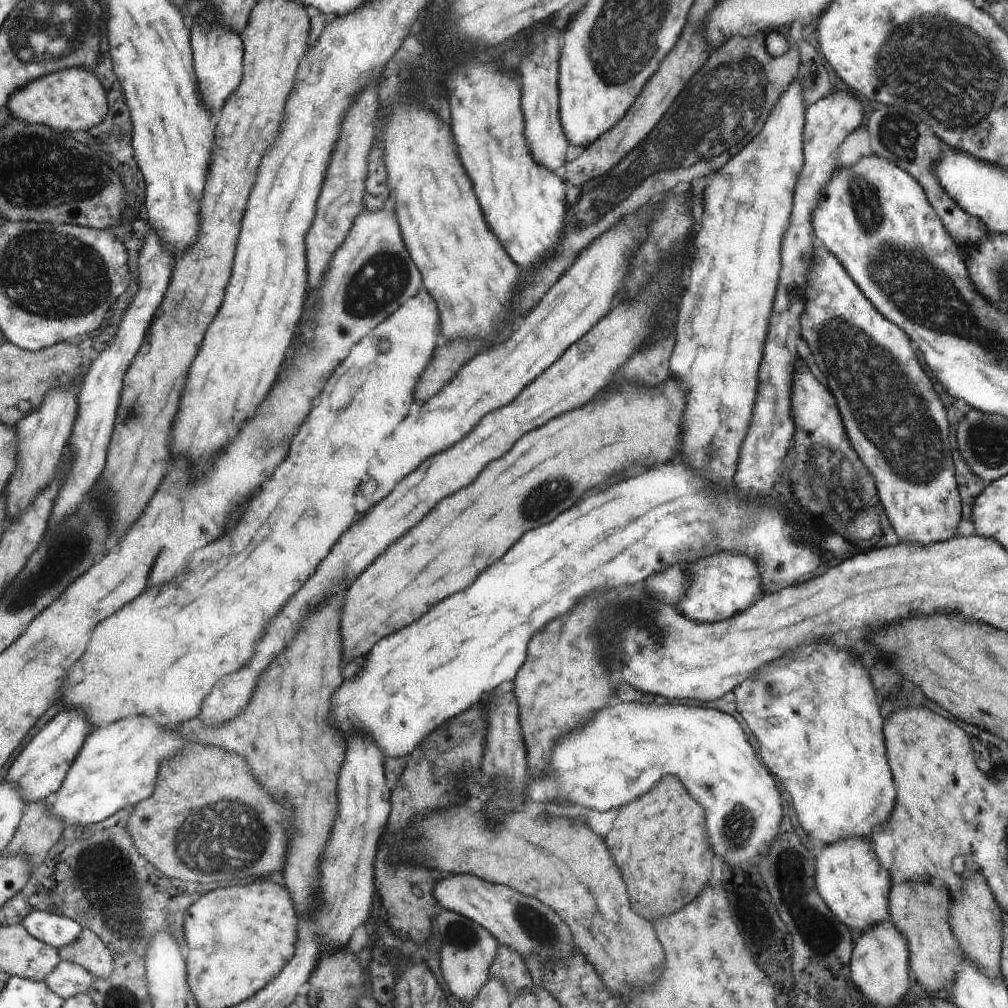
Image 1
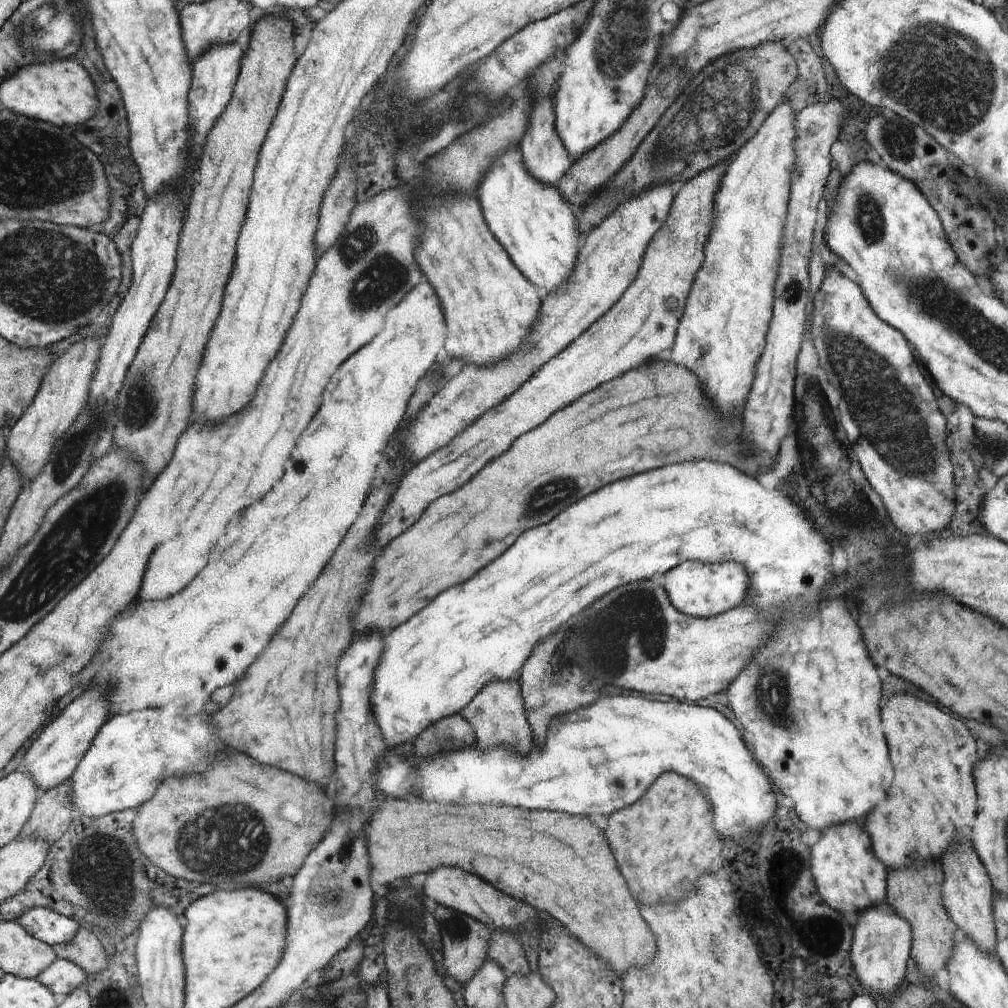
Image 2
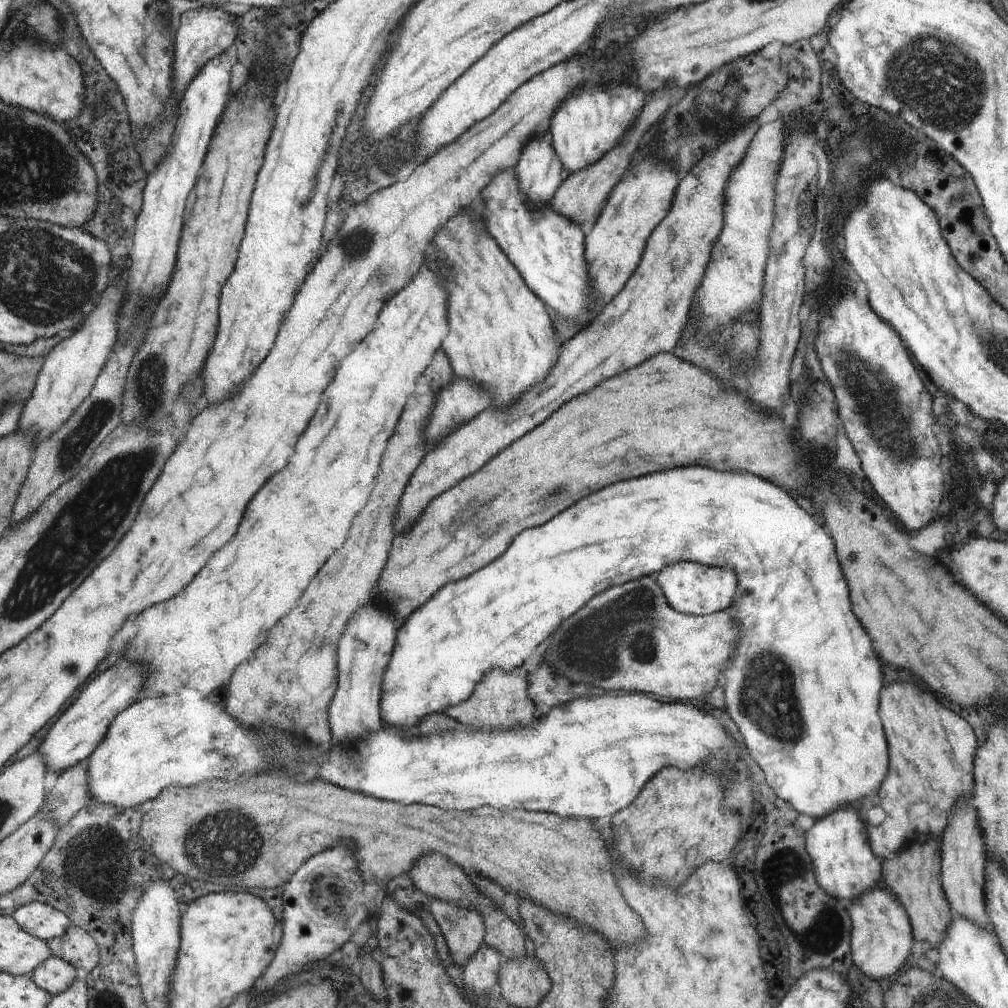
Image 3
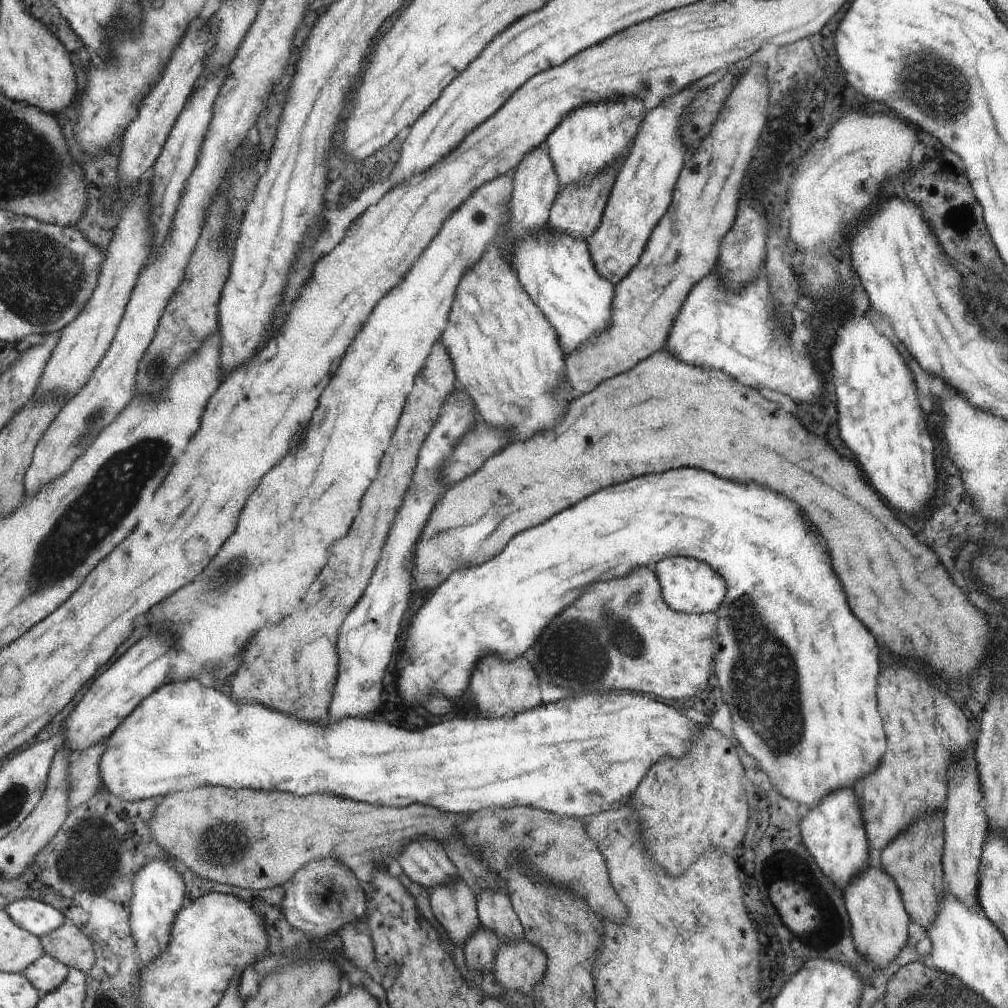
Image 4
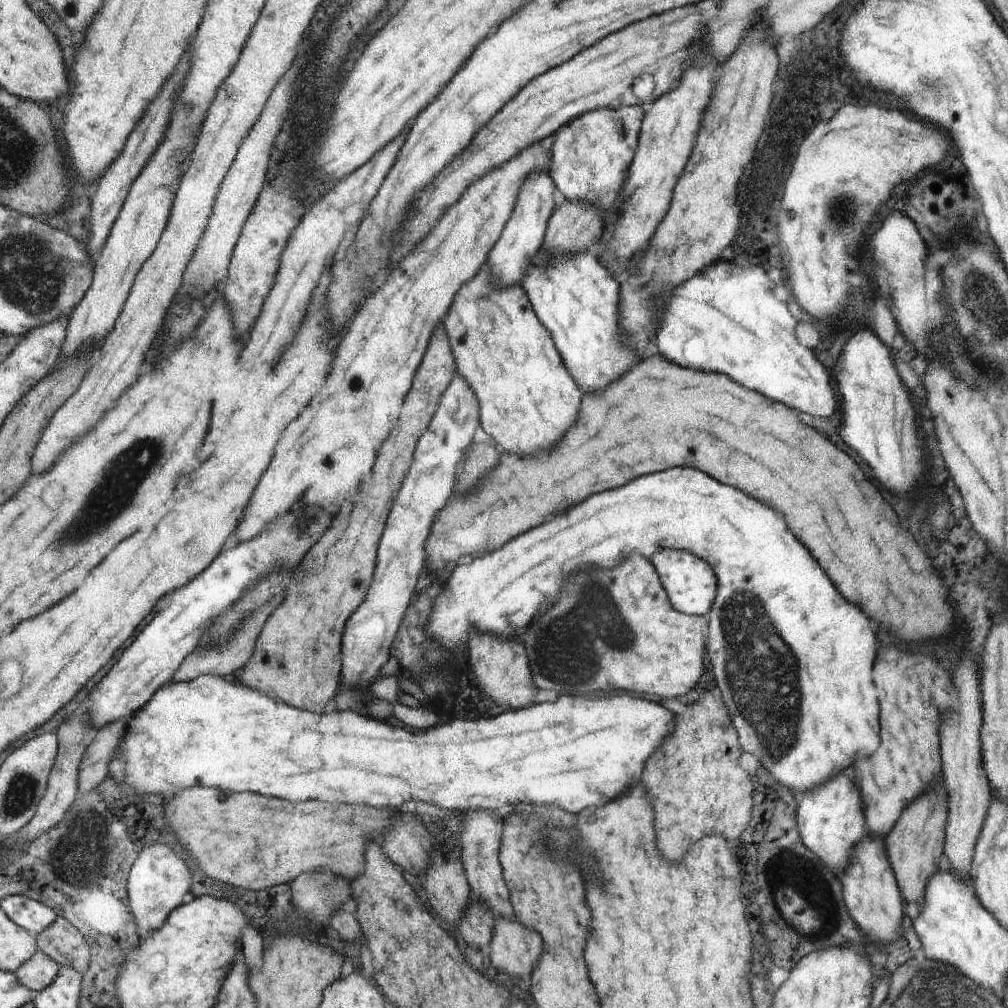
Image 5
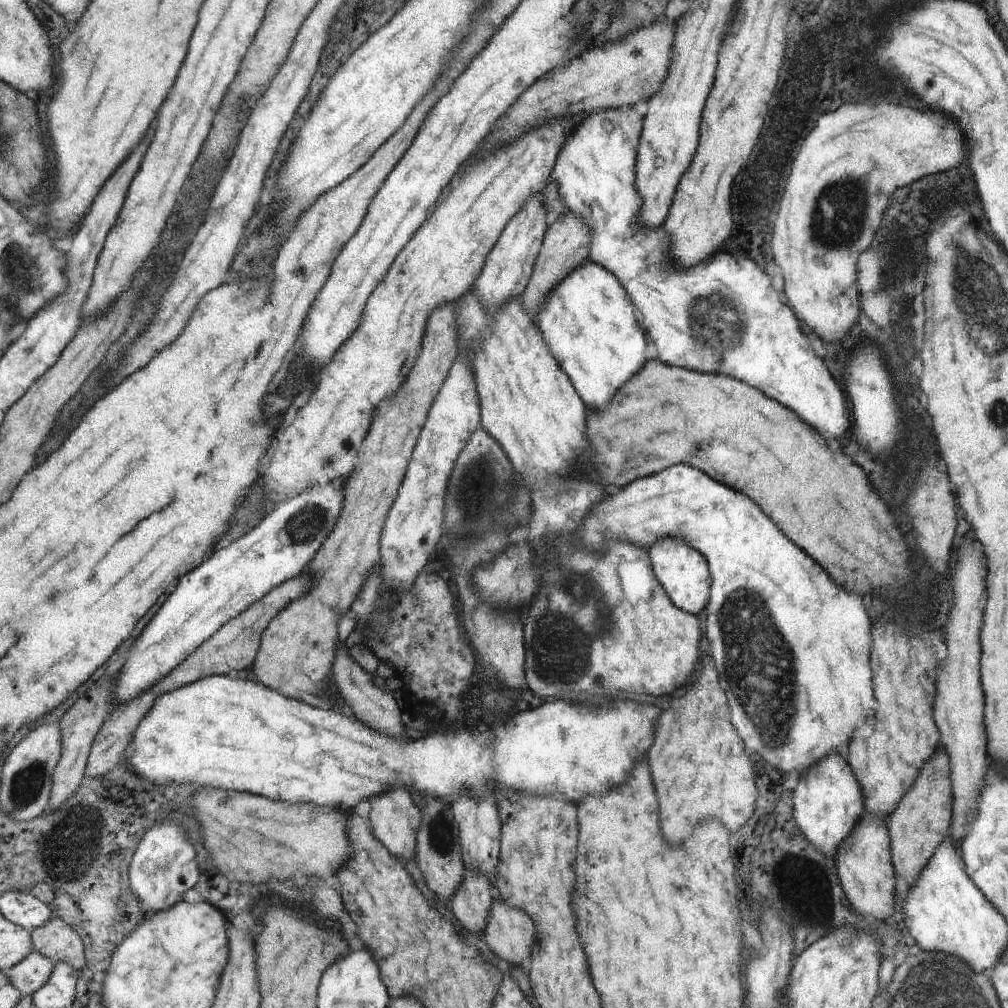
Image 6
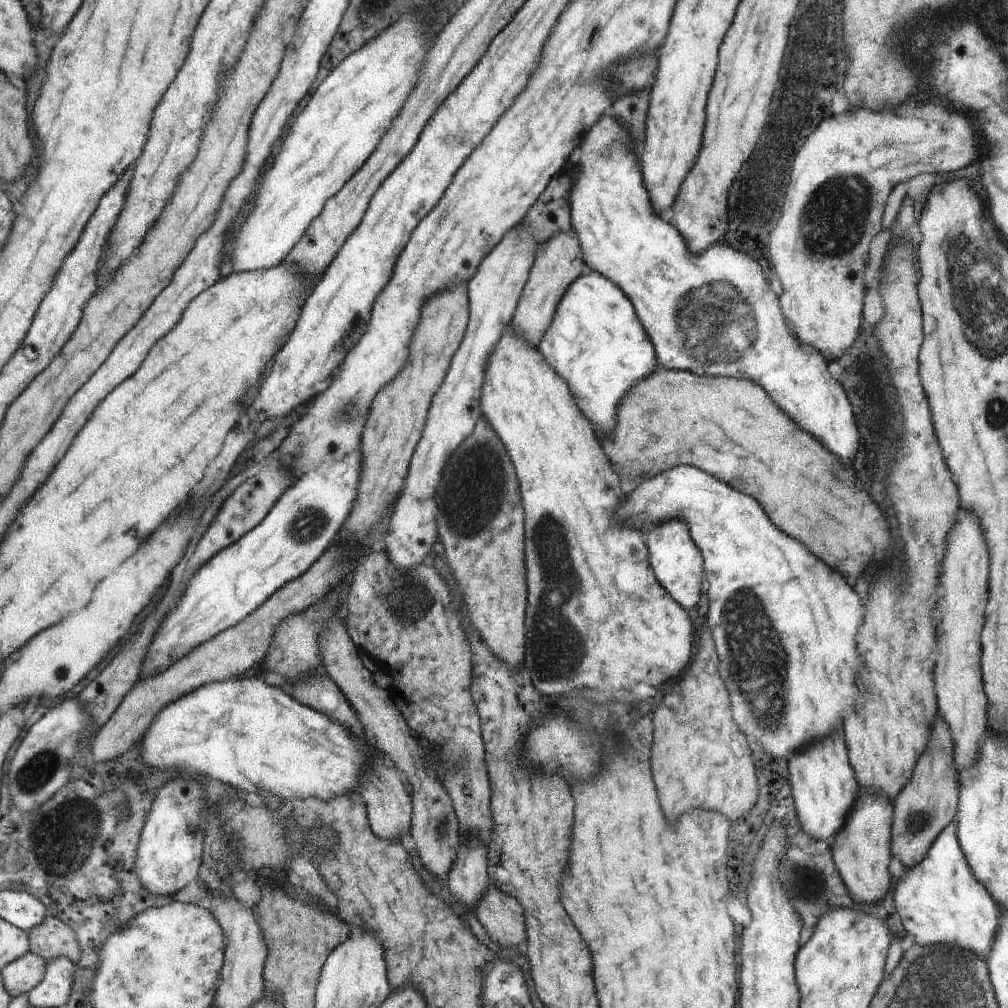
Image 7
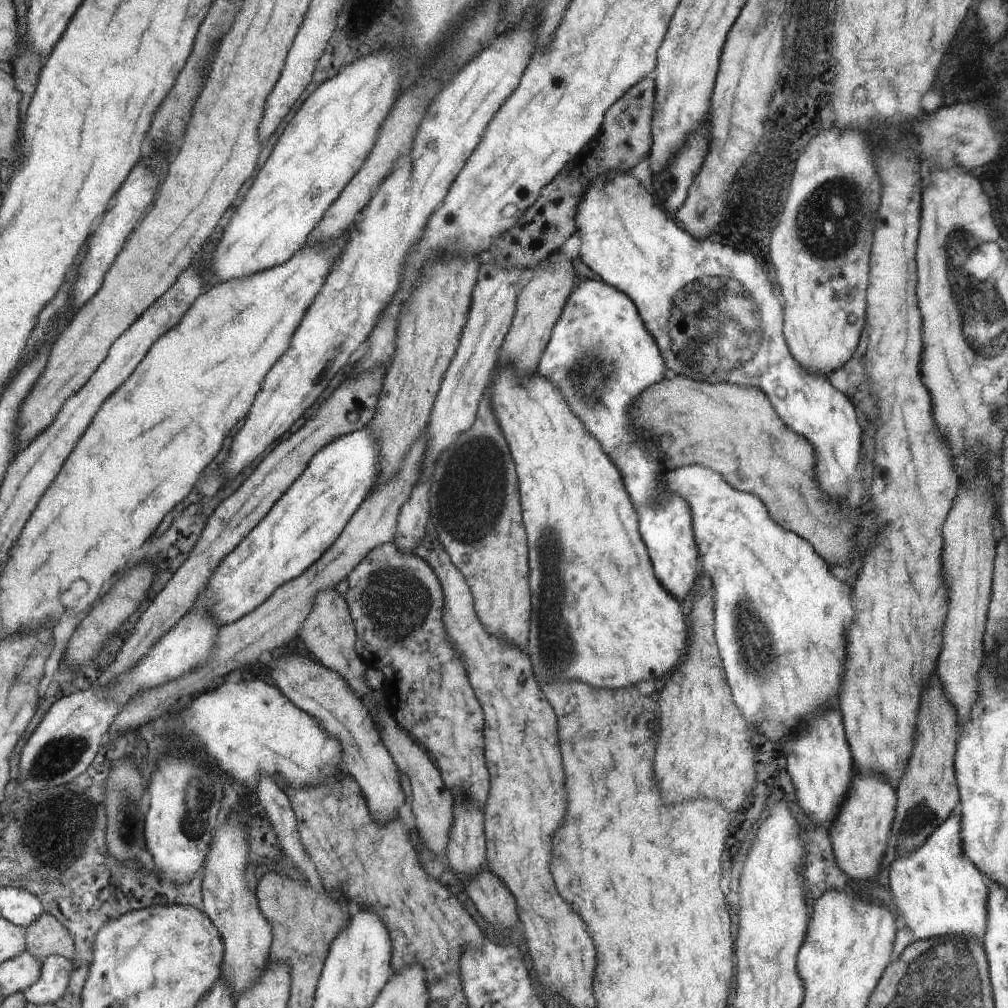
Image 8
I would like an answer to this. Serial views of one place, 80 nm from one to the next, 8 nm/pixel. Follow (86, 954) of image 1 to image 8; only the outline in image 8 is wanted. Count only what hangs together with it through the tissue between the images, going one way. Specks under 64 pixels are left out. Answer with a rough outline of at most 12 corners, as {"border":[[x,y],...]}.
{"border":[[46,912],[27,928],[29,951],[41,960],[76,961],[70,929]]}

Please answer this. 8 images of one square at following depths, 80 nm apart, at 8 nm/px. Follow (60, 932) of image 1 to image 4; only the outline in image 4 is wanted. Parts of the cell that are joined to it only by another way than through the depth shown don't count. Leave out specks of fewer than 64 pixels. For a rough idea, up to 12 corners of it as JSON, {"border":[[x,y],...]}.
{"border":[[36,899],[13,902],[6,910],[39,937],[67,919],[61,909]]}

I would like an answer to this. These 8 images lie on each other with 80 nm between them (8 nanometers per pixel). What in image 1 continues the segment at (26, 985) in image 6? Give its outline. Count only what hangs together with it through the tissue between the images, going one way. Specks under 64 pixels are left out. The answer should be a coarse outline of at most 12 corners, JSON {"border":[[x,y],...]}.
{"border":[[63,960],[46,982],[68,1000],[88,993],[96,976]]}

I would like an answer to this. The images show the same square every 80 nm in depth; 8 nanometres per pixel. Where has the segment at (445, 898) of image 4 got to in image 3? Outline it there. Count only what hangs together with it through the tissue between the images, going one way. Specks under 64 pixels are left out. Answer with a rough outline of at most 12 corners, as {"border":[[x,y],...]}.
{"border":[[432,900],[451,962],[464,968],[485,942],[484,916]]}

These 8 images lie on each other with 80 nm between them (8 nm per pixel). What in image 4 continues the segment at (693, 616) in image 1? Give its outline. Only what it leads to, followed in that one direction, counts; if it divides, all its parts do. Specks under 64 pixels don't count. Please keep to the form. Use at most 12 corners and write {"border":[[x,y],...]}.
{"border":[[664,557],[654,568],[676,612],[714,613],[729,582],[704,561]]}

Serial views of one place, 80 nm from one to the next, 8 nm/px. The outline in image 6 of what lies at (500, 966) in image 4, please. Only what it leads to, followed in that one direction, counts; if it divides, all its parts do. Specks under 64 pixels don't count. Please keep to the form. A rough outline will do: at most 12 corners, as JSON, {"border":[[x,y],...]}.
{"border":[[494,900],[483,938],[522,968],[537,929],[523,910]]}

